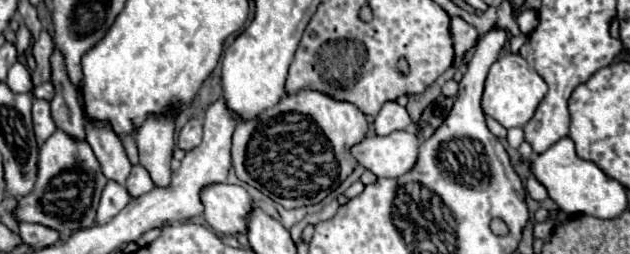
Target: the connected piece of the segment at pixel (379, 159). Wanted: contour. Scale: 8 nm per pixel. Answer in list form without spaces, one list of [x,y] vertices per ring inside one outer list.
[[[391,132],[389,136],[365,136],[351,146],[353,158],[377,178],[397,178],[411,170],[417,158],[419,138],[413,132]]]

